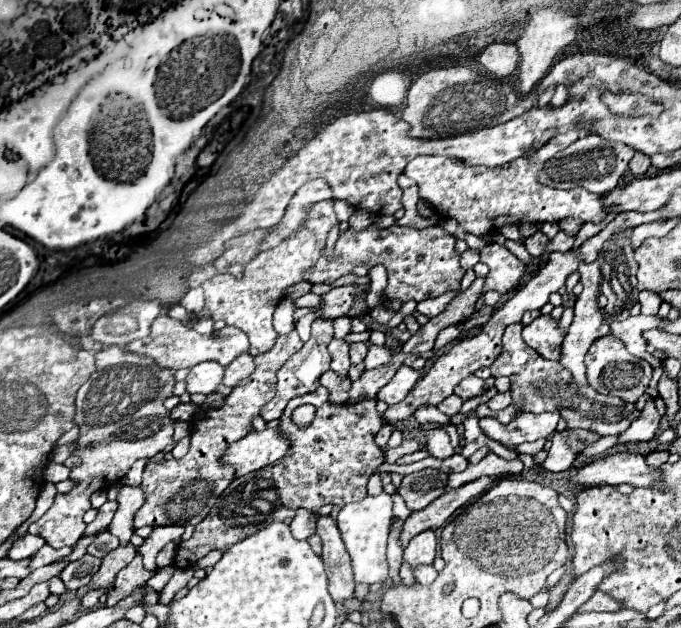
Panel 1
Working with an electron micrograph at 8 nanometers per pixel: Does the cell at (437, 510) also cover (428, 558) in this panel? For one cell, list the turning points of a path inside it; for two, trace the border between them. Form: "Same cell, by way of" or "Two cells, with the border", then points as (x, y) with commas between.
Two cells, with the border (403, 548), (406, 548), (406, 545), (408, 545), (408, 543), (417, 534), (423, 533), (424, 531), (434, 530)

